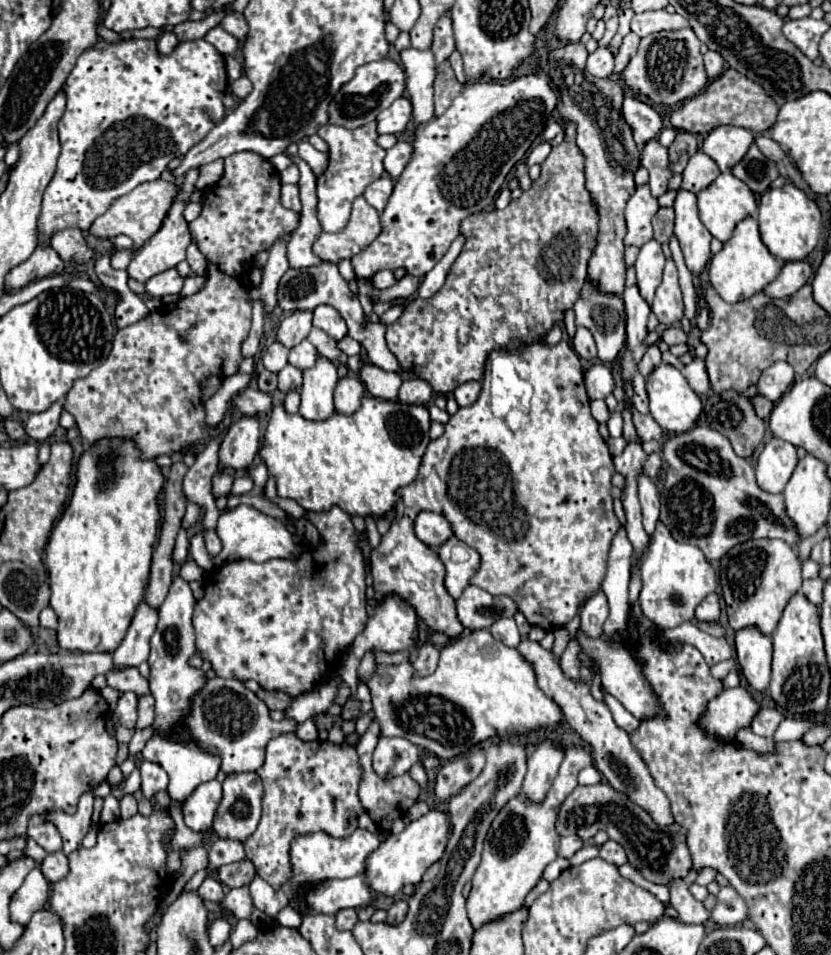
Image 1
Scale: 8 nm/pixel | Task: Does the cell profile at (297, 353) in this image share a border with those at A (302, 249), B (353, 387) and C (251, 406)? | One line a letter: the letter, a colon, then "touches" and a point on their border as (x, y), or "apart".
A: apart
B: apart
C: apart

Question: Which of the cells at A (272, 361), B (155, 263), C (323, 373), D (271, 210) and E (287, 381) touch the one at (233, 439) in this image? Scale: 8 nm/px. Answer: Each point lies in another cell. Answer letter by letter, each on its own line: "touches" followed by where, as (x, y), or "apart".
A: apart
B: apart
C: apart
D: touches (227, 427)
E: apart

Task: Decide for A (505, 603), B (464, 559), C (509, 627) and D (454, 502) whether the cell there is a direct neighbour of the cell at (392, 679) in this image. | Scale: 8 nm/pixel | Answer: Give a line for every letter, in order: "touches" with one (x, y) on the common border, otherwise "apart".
A: touches (476, 629)
B: apart
C: touches (500, 641)
D: touches (458, 636)

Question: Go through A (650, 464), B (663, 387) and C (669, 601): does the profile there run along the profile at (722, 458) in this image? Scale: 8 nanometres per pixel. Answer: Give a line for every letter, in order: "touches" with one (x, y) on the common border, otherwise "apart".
A: touches (663, 461)
B: touches (682, 431)
C: touches (686, 543)

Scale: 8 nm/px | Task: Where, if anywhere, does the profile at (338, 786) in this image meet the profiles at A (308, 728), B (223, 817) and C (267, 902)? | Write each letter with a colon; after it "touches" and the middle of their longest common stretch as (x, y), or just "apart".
A: touches (304, 740)
B: touches (261, 806)
C: touches (288, 854)

